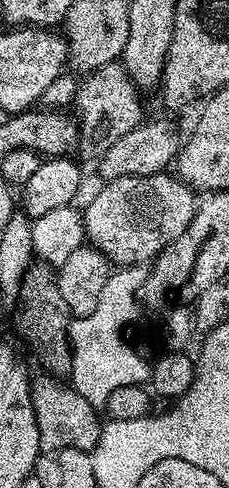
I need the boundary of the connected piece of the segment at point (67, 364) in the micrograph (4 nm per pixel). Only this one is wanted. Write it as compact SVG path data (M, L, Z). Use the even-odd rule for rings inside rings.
M36 260L28 267L20 285L17 307L19 325L38 363L48 374L63 378L68 376L71 367L70 325L75 316L63 293L60 292L56 268L44 260Z

